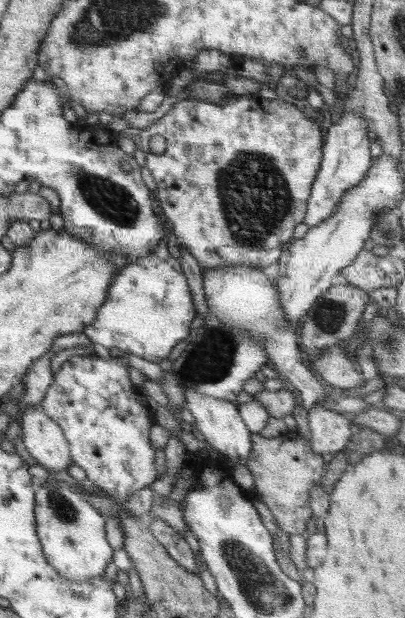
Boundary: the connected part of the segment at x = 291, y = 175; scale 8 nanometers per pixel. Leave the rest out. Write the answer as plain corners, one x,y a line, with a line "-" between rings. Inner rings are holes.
240,95
236,97
234,102
228,102
226,106
197,101
192,98
184,99
173,104
166,115
142,129
136,144
137,149
144,152
144,156
146,156
146,168
150,170
152,178
155,178
156,181
157,199
160,201
165,218
170,220
170,224
172,224
172,230
178,244
181,243
187,248
187,251
199,262
203,270
237,266
264,269
270,264
278,262
280,250
292,238
294,228
305,222
305,214
308,212
308,198
311,197
310,188
313,188
312,182
315,181
314,178
317,178
318,168
321,168
324,151
320,124
316,120
312,122
312,120
306,120
304,116
300,116
300,110
296,110
292,104
288,104
288,98
266,99
258,95
252,98
250,95
-
156,135
166,139
166,150
162,155
150,153
149,140

